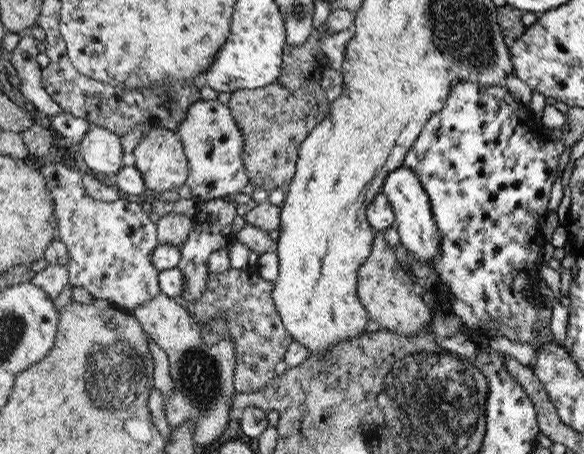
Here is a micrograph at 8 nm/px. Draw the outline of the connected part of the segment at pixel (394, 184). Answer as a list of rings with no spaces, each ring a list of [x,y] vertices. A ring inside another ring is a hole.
[[[404,166],[389,173],[382,192],[388,197],[396,215],[397,231],[401,244],[415,261],[421,261],[417,265],[433,268],[433,261],[437,255],[441,255],[441,236],[437,230],[437,221],[433,217],[431,198],[417,173]]]

